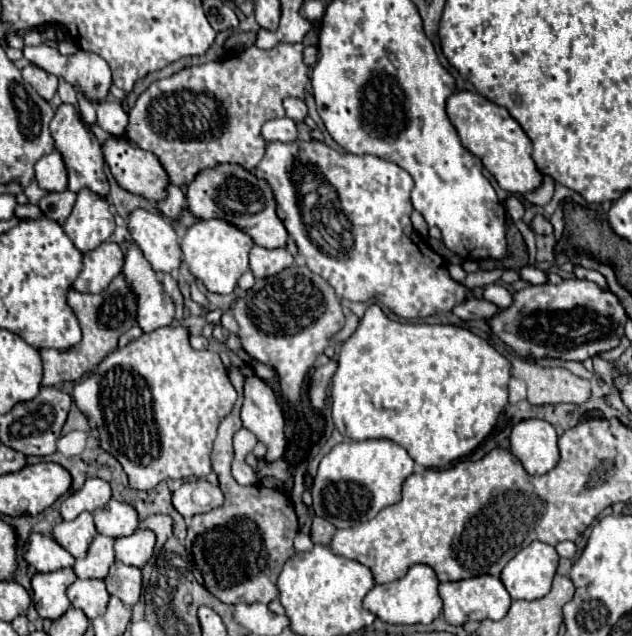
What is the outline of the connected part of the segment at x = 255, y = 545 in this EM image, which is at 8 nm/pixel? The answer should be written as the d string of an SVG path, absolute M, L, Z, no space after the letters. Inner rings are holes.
M215 465L215 473L225 503L193 519L193 529L197 531L193 541L195 567L201 571L205 587L223 603L271 603L279 597L277 577L281 567L295 555L293 537L299 533L299 523L293 503L277 489L263 485L241 487L231 477L229 465Z

